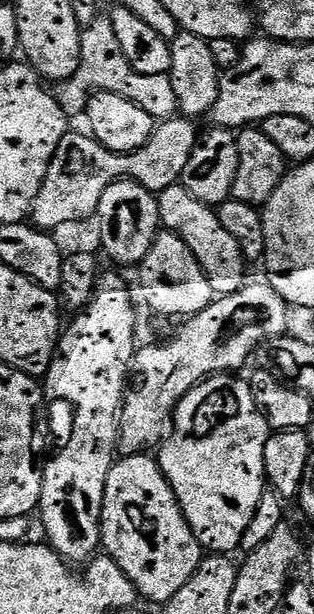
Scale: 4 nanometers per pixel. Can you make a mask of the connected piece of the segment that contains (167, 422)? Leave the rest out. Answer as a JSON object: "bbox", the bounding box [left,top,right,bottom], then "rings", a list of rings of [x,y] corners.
{"bbox":[118,282,288,459],"rings":[[[247,282],[236,293],[215,298],[199,315],[189,316],[186,323],[167,343],[157,347],[150,343],[147,347],[139,346],[134,353],[134,360],[130,362],[128,376],[128,390],[122,400],[122,416],[118,419],[118,455],[127,459],[133,455],[154,453],[162,446],[162,442],[169,435],[174,417],[174,410],[178,402],[186,396],[198,383],[209,379],[212,375],[238,373],[242,366],[254,355],[258,346],[271,339],[285,336],[286,311],[288,304],[270,287],[269,282]]]}

